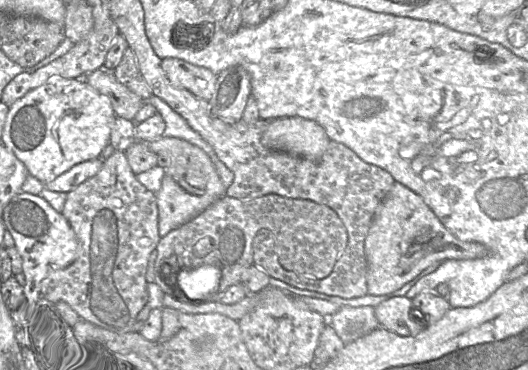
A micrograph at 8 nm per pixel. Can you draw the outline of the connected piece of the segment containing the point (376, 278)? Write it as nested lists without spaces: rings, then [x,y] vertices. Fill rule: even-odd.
[[[395,181],[376,209],[365,239],[367,294],[390,294],[435,263],[482,258],[487,254],[484,245],[457,239],[418,194]]]

